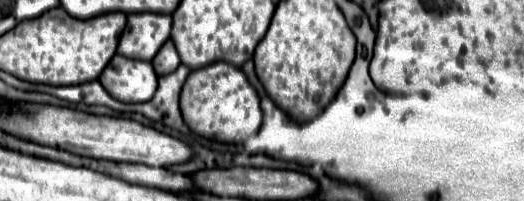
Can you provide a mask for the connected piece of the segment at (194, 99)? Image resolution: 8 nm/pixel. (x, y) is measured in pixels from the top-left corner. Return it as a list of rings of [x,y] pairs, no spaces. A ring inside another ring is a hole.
[[[215,62],[189,74],[181,90],[181,114],[195,134],[229,144],[239,144],[243,138],[253,136],[263,122],[257,90],[251,86],[241,68],[235,68],[227,62]]]

